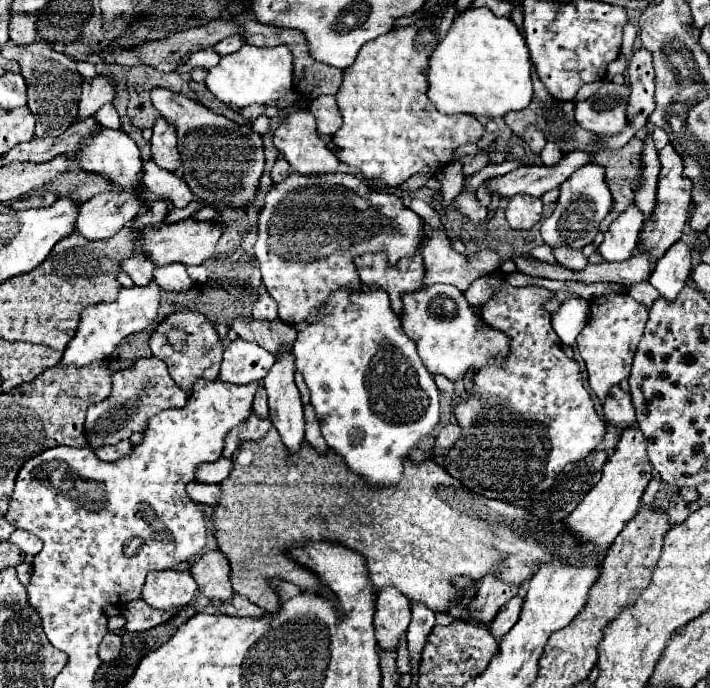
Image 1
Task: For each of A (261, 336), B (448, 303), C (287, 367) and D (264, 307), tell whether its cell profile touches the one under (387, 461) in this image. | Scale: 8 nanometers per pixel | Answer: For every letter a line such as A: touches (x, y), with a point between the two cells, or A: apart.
A: touches (294, 342)
B: touches (416, 348)
C: touches (293, 361)
D: apart

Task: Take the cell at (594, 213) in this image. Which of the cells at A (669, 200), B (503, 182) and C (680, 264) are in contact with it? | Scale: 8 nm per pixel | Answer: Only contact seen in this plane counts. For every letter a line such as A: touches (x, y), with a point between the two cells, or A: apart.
A: apart
B: touches (573, 173)
C: apart

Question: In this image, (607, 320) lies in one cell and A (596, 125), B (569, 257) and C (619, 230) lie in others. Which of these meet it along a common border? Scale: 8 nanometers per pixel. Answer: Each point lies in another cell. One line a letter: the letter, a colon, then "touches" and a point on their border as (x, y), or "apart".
A: apart
B: apart
C: apart

